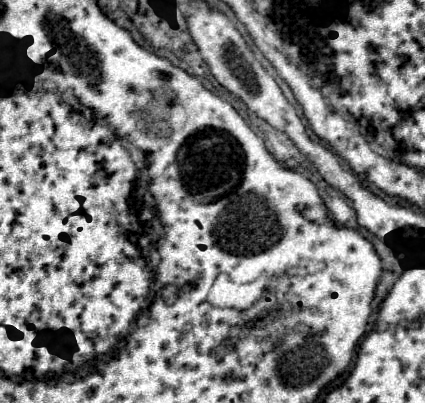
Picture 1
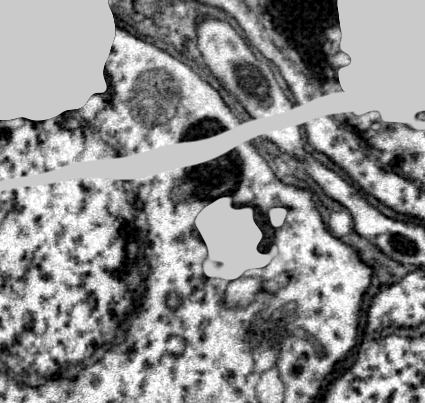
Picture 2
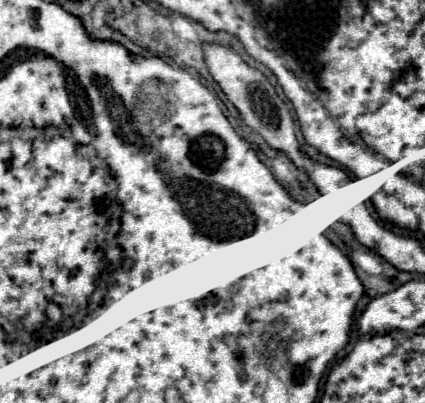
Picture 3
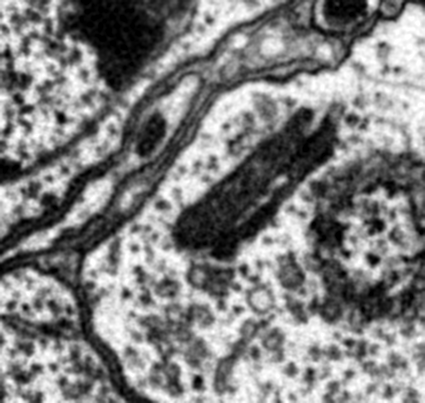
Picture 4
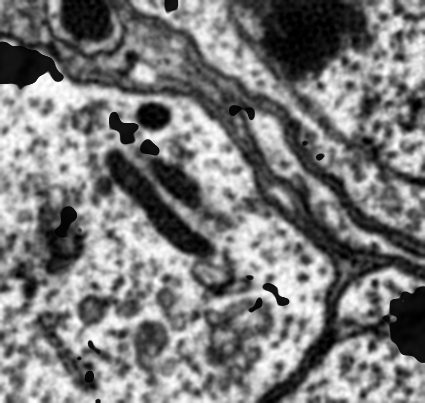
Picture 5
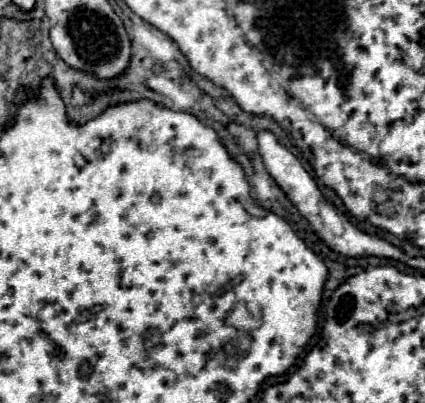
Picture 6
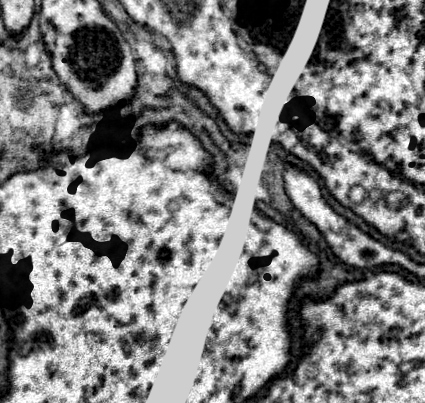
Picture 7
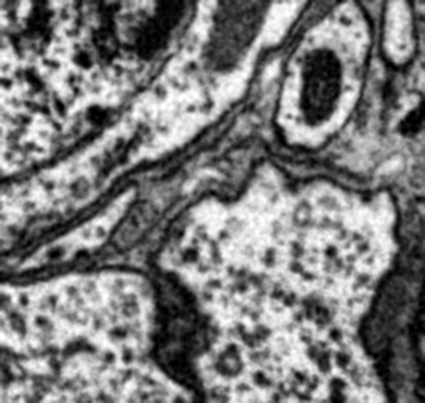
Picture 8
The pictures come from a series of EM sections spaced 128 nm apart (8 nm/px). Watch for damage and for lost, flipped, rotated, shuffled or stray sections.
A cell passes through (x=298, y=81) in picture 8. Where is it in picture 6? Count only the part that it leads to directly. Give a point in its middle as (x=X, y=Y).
(x=86, y=31)

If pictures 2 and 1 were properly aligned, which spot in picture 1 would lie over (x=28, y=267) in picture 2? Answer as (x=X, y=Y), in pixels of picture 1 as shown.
(x=27, y=262)

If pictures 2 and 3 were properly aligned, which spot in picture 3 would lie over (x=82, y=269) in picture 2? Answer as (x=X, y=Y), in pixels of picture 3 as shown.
(x=74, y=250)

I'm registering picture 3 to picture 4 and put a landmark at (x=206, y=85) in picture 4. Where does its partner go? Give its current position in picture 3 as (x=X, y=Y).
(x=214, y=78)

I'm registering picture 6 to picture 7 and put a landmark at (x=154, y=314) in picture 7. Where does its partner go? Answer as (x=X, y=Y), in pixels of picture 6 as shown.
(x=168, y=320)

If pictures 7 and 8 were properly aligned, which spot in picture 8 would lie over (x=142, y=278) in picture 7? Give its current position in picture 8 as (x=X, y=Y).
(x=270, y=283)

